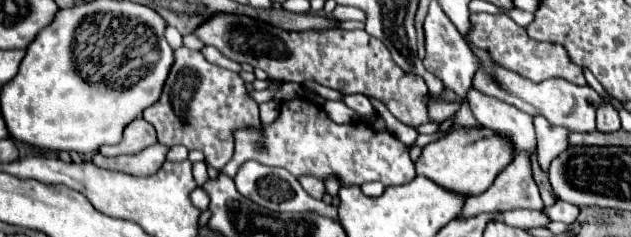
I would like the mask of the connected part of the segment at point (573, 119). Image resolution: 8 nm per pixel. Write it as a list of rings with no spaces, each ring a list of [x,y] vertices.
[[[471,46],[471,50],[479,60],[479,72],[475,72],[475,76],[473,76],[473,86],[477,90],[491,94],[503,102],[509,102],[531,116],[541,114],[551,124],[565,126],[571,132],[593,132],[595,130],[595,108],[599,108],[603,98],[599,98],[599,94],[591,86],[577,86],[563,78],[551,78],[551,80],[543,80],[543,82],[535,84],[535,82],[519,76],[517,72],[511,72],[499,64],[495,64],[495,60],[491,60],[491,56],[487,52],[483,52],[475,46]]]

